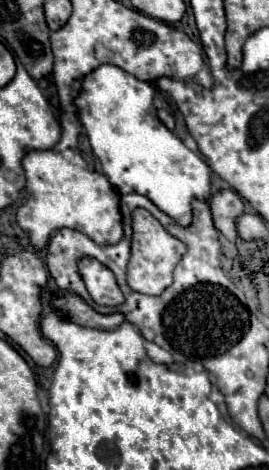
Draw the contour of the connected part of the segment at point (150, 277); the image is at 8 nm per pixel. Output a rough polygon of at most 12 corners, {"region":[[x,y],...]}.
{"region":[[144,208],[132,212],[128,286],[160,294],[186,246]]}

